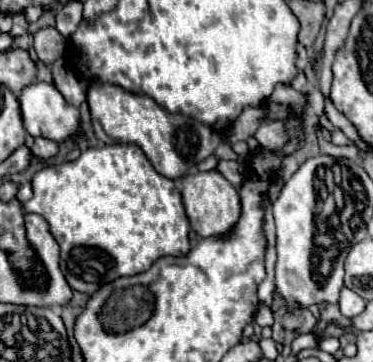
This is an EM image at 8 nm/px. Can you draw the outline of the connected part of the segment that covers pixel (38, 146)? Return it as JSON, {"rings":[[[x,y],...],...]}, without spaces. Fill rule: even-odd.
{"rings":[[[35,138],[35,144],[33,144],[31,152],[37,158],[51,158],[51,156],[57,154],[57,144],[47,140],[47,138]]]}

